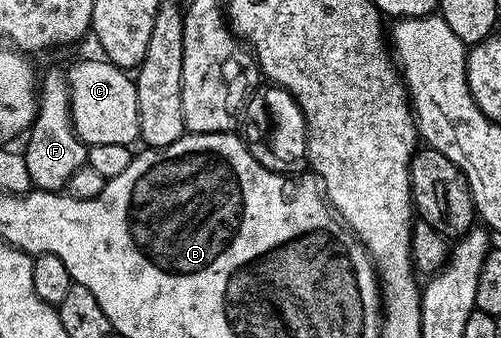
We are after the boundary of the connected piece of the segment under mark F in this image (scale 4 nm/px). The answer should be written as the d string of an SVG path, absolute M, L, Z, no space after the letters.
M51 68L41 76L41 91L37 96L35 121L26 133L27 145L21 148L25 170L29 170L32 185L40 192L62 193L69 178L77 170L87 167L87 149L83 139L75 132L71 117L71 91L67 85L67 68Z

